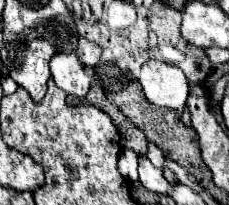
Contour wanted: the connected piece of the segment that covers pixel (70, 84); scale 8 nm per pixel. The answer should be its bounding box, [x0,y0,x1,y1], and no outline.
[51,52,89,98]

